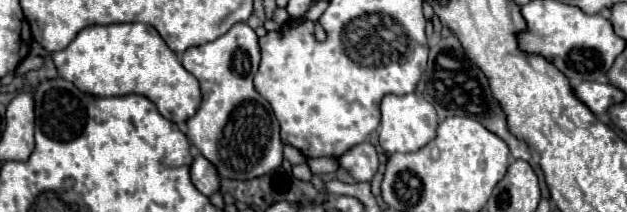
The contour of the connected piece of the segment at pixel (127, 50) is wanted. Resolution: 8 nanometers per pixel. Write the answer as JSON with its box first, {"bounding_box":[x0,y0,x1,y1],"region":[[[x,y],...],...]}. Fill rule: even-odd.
{"bounding_box":[53,22,201,124],"region":[[[135,22],[83,28],[67,48],[53,52],[53,62],[59,76],[73,82],[81,92],[101,98],[141,94],[175,124],[191,118],[201,102],[197,78],[183,68],[159,32],[147,24]]]}

